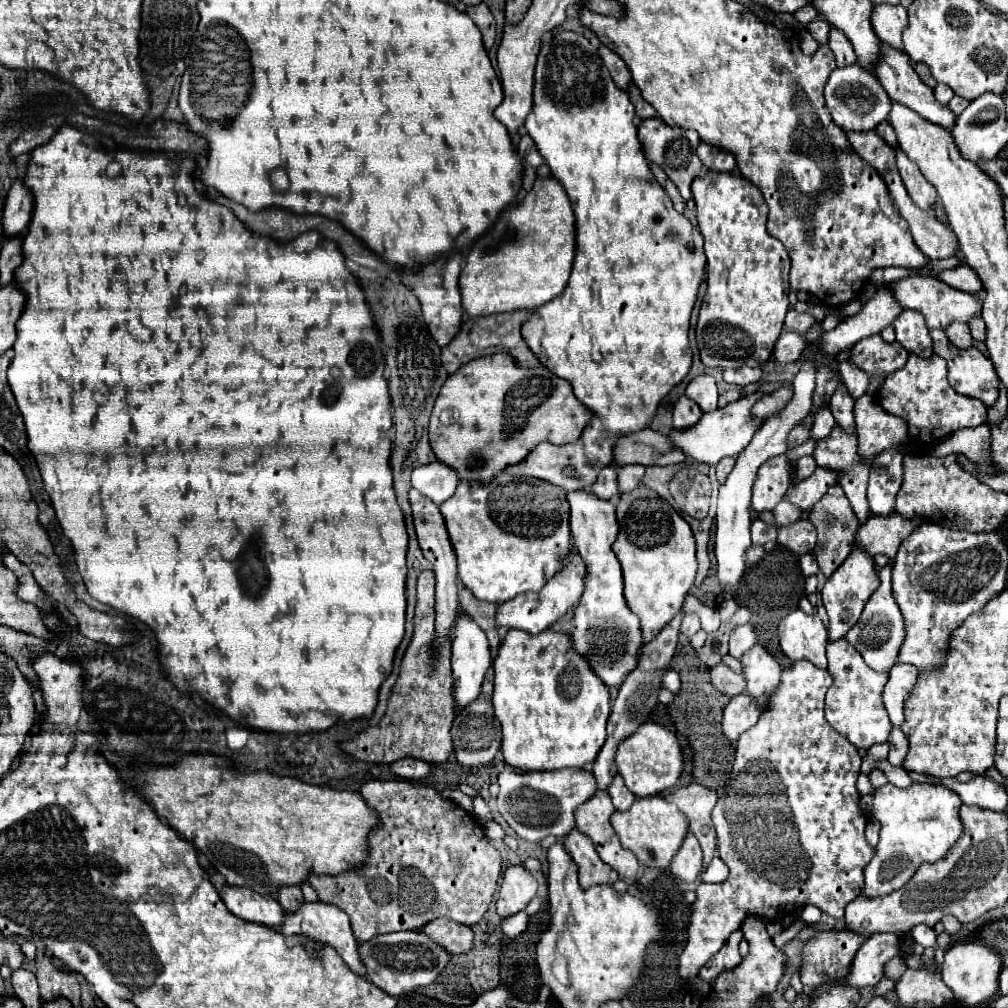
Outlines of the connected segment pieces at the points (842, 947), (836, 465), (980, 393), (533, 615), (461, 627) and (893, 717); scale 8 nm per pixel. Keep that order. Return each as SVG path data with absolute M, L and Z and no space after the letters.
M823 932L811 938L803 952L805 964L801 970L801 982L807 990L813 990L829 980L847 978L851 962L865 942L865 936L853 932Z
M835 424L831 434L823 440L817 440L817 448L813 450L813 458L817 462L817 466L821 468L829 468L829 470L835 470L841 478L839 478L839 484L841 488L845 490L855 514L857 514L857 520L859 520L859 526L863 524L863 520L867 520L871 516L871 510L869 510L869 502L867 502L867 496L865 496L865 490L867 490L867 478L869 478L869 466L871 462L867 462L867 458L863 458L861 454L857 454L857 434L847 434L843 430L839 430L839 426Z
M931 330L933 350L947 360L949 384L959 394L993 406L999 392L999 380L993 362L974 347L959 349L949 342L943 330Z
M571 554L569 556L571 560L567 562L567 566L555 574L547 586L543 586L541 592L535 592L535 594L519 594L517 598L511 598L503 604L497 606L497 628L517 628L517 630L525 630L529 634L539 634L543 632L545 628L549 628L557 618L561 618L567 610L571 610L581 594L583 594L583 578L585 578L585 564L583 560L579 558L579 554Z
M465 614L459 616L455 628L453 628L453 648L451 648L451 666L453 666L453 700L455 700L455 712L463 710L465 706L473 704L481 692L481 684L485 678L487 668L491 666L491 654L487 636L483 630L469 620Z
M899 662L887 680L887 686L883 688L883 702L893 726L903 724L903 702L905 696L909 696L919 670L911 664Z

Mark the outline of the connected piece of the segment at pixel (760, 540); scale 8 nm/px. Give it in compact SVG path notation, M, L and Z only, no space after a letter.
M755 520L751 524L751 538L753 538L753 544L767 544L769 538L777 538L777 528L775 526L769 526L765 524L763 520Z

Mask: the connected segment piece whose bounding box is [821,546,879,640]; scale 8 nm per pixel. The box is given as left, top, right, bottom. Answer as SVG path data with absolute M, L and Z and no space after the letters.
M853 546L853 552L833 572L833 576L825 582L825 586L821 590L823 604L825 604L825 610L829 614L829 638L831 640L843 638L845 632L851 630L851 626L855 626L855 622L859 620L869 596L875 592L877 586L879 586L879 578L877 578L873 558L861 546Z

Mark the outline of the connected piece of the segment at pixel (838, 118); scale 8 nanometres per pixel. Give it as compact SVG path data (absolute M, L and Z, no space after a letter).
M851 64L831 72L831 78L827 80L825 86L825 102L837 126L841 126L843 130L859 130L859 132L873 130L879 122L887 120L891 110L891 98L883 90L883 86L871 72L861 70L859 64Z

